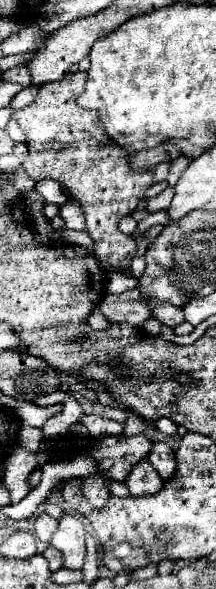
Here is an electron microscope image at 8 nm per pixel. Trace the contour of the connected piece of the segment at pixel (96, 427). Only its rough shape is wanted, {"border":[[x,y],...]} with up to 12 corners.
{"border":[[82,416],[94,438],[100,434],[118,436],[122,424],[104,416]]}

